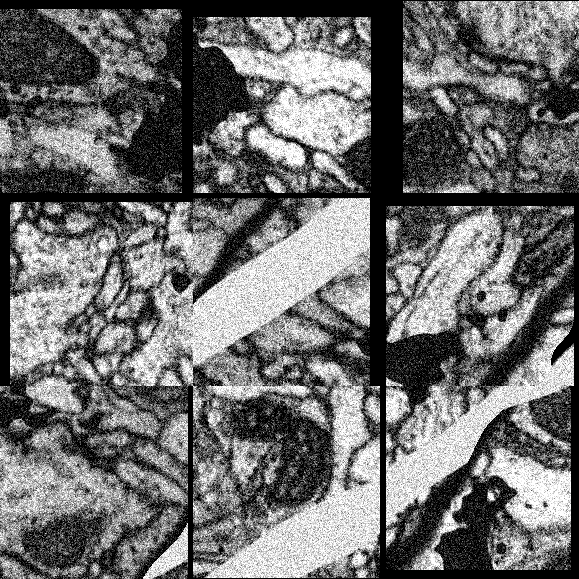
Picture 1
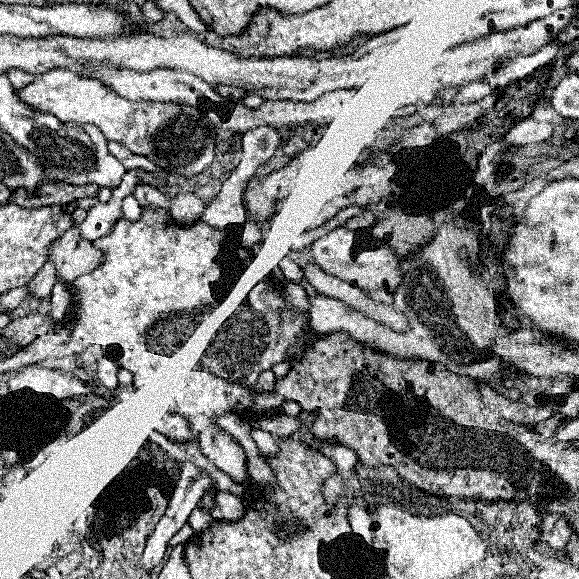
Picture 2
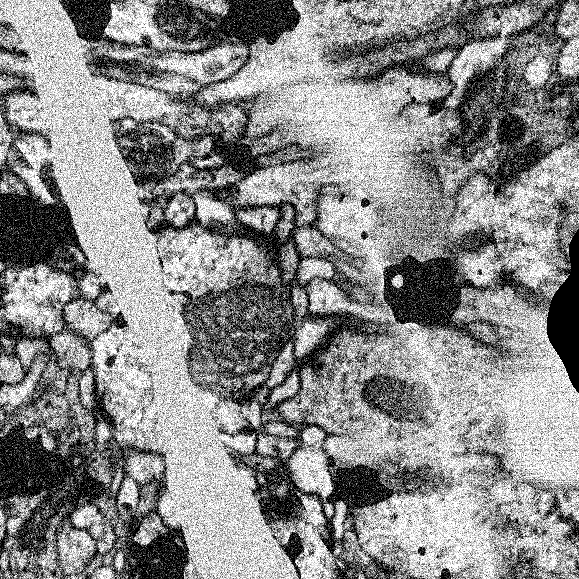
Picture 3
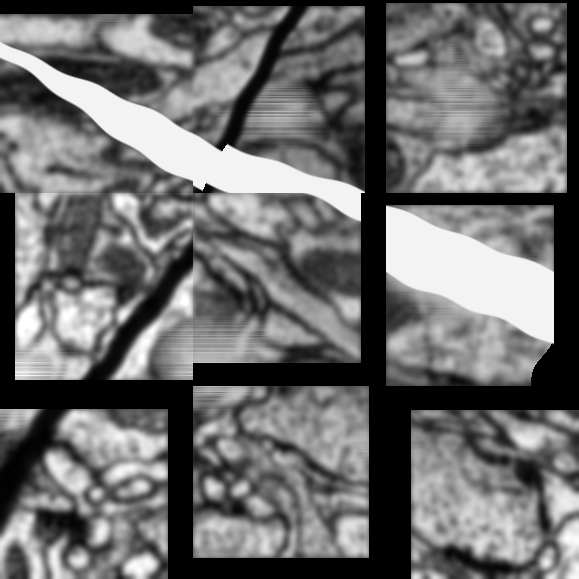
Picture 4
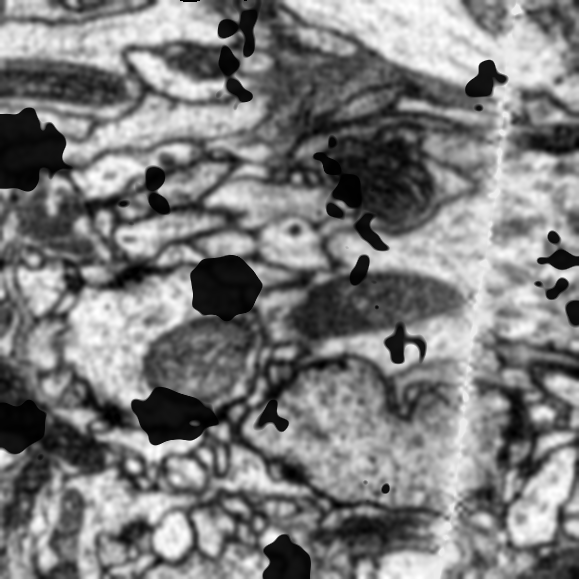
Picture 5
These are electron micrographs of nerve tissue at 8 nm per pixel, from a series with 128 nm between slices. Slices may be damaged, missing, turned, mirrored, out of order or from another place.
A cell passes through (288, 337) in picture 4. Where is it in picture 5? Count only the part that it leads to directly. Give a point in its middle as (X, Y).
(289, 354)

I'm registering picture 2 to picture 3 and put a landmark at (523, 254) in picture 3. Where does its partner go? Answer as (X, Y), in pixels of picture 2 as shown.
(517, 297)

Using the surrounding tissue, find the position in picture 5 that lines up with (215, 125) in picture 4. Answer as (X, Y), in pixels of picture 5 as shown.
(223, 153)

